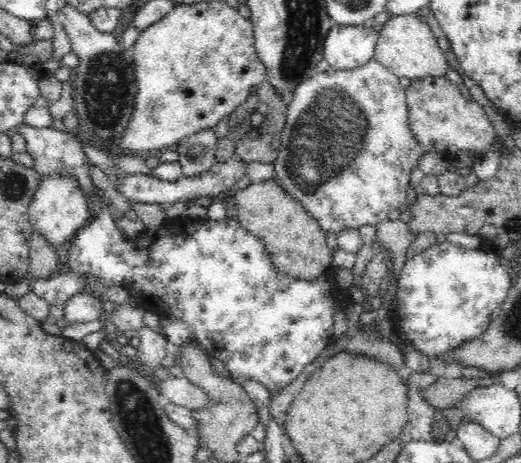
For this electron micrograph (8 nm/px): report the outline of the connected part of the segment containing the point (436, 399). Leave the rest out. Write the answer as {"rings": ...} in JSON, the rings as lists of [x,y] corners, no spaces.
{"rings":[[[441,376],[424,390],[424,399],[435,409],[443,411],[445,408],[454,407],[466,394],[476,390],[478,381],[477,378],[463,376],[455,379]]]}

